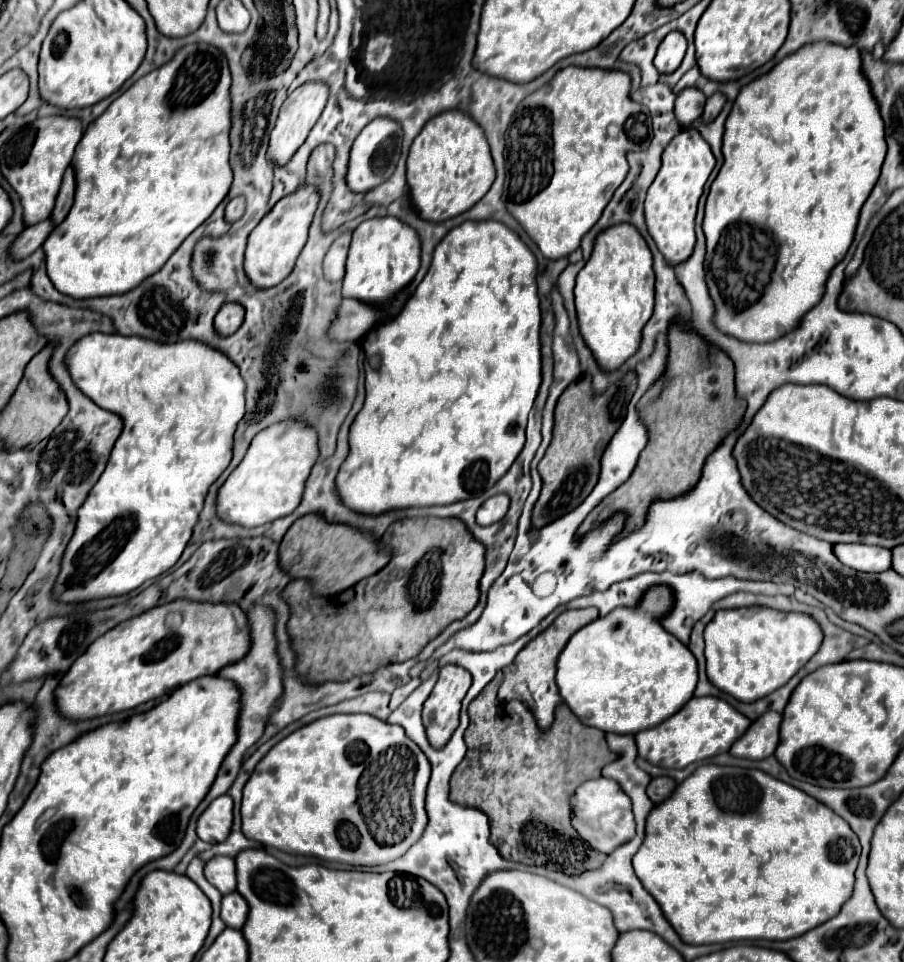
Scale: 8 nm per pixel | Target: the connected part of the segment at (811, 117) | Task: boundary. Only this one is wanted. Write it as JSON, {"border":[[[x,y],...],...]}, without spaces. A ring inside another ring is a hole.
{"border":[[[812,43],[782,59],[770,73],[742,87],[726,119],[724,163],[710,187],[704,215],[706,285],[714,301],[714,325],[724,335],[746,343],[768,343],[790,333],[810,307],[822,299],[826,279],[854,241],[860,209],[874,189],[886,155],[884,123],[862,75],[860,53],[832,43]],[[740,223],[754,223],[778,239],[774,271],[766,283],[754,279],[752,253],[728,253],[728,233]]]}

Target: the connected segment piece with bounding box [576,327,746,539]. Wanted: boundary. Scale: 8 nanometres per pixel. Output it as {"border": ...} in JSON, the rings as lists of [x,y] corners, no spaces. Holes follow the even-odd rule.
{"border":[[[680,327],[670,329],[668,345],[668,371],[636,405],[638,417],[642,423],[646,423],[648,429],[648,445],[638,457],[638,463],[628,481],[612,491],[578,527],[578,539],[602,527],[616,513],[626,513],[626,527],[616,539],[622,539],[622,535],[640,529],[652,501],[682,497],[696,487],[708,455],[716,451],[722,439],[742,423],[746,401],[736,399],[732,359],[720,349],[712,349],[704,339],[690,335]],[[660,381],[664,383],[664,389],[654,399],[654,387],[660,387]]]}

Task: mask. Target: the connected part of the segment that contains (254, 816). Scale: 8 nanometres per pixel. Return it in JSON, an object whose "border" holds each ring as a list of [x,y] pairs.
{"border":[[[330,715],[300,727],[274,745],[246,781],[240,809],[242,833],[284,853],[312,855],[348,865],[374,867],[398,859],[420,839],[424,821],[412,819],[400,843],[382,847],[370,839],[354,795],[362,767],[404,739],[406,733],[402,727],[372,715]]]}

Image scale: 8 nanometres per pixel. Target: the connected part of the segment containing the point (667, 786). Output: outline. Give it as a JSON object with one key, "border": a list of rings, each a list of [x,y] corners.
{"border":[[[656,777],[648,783],[648,797],[652,799],[652,803],[662,803],[664,799],[670,797],[670,793],[674,791],[676,783],[670,777]]]}

